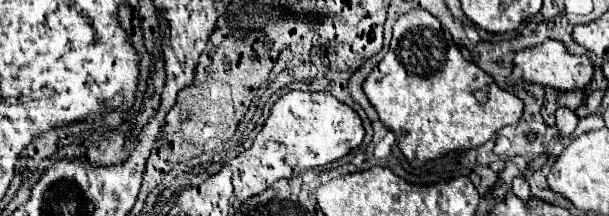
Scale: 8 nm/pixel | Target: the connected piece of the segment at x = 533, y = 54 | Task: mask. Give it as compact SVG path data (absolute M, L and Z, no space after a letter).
M553 39L543 41L541 45L533 47L533 49L525 49L519 51L515 55L515 65L523 71L523 79L527 83L537 83L543 87L553 87L559 91L573 91L573 89L583 89L589 85L591 77L593 77L593 65L591 61L583 55L571 55L569 51L565 51L563 43L557 43Z

